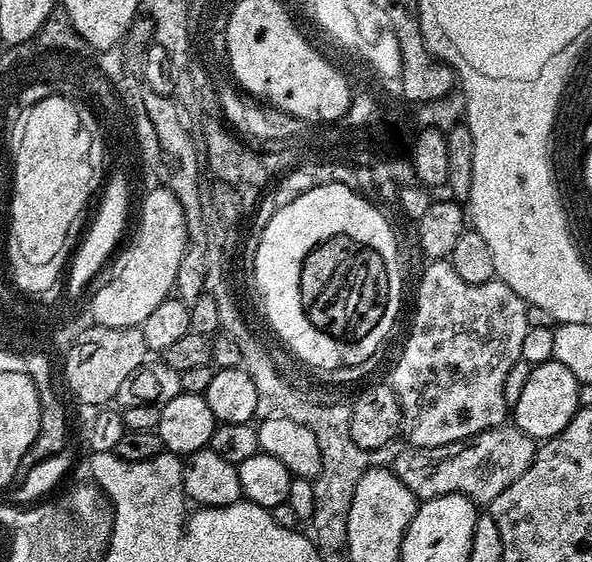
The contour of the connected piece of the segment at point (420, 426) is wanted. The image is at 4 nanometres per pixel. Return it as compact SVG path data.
M433 260L417 286L417 311L409 339L393 366L391 385L401 405L401 434L410 447L435 448L475 436L507 418L503 384L507 372L522 361L523 336L529 331L527 303L506 282L471 284L459 276L449 260Z

